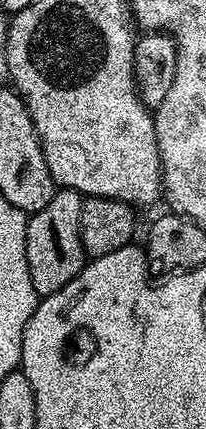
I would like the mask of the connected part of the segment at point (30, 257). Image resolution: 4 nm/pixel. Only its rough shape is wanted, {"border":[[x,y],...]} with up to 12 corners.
{"border":[[58,189],[27,221],[38,296],[85,267],[78,190]]}

